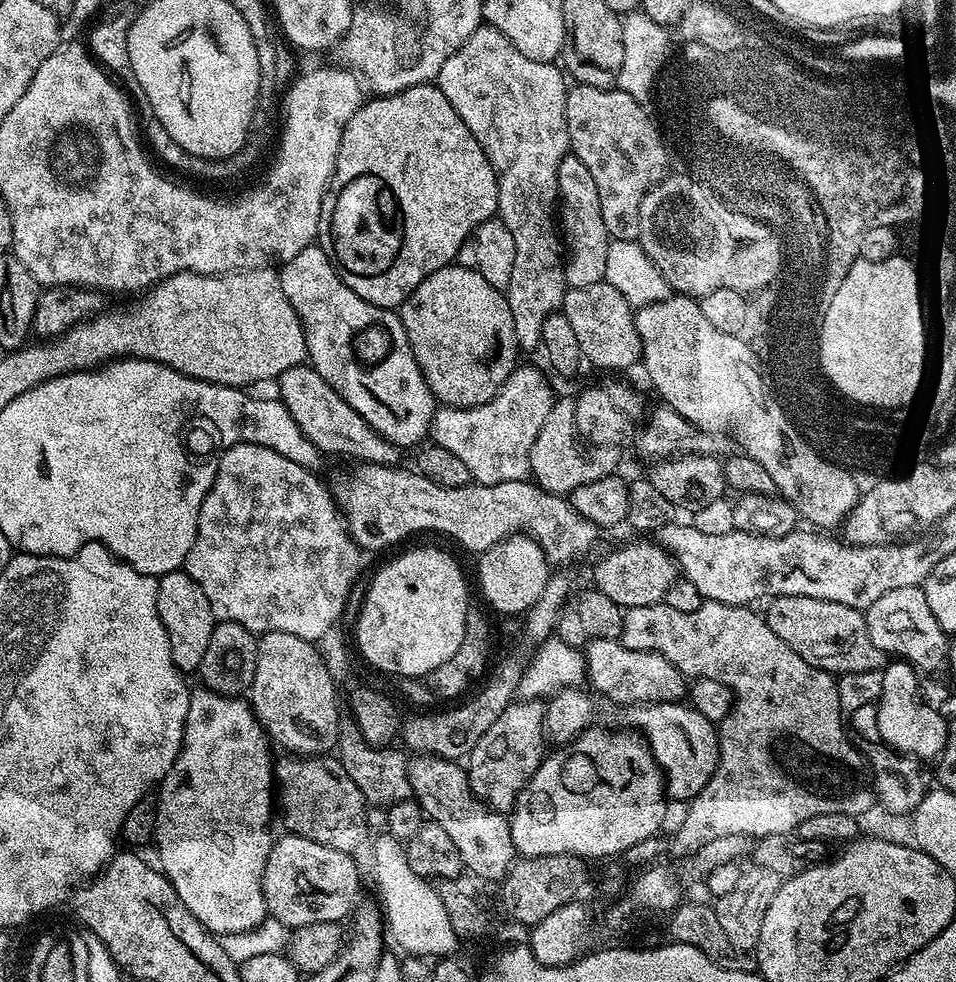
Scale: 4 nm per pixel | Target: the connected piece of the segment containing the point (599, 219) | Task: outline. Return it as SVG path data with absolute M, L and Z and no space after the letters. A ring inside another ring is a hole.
M575 154L564 157L558 172L560 186L559 207L562 209L562 240L566 245L566 267L564 273L569 288L585 288L601 283L607 274L607 256L610 237L602 216L598 186Z

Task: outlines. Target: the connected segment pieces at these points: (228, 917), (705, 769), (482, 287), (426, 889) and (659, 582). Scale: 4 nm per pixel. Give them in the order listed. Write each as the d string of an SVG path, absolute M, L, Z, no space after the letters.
M193 691L188 697L188 713L184 722L184 742L180 755L172 769L164 776L158 785L160 797L155 797L156 805L156 835L154 848L160 851L159 867L169 882L174 886L178 898L194 914L209 932L213 934L247 932L263 922L266 917L264 907L264 891L260 888L260 874L264 871L264 861L268 859L268 851L274 843L274 836L268 833L268 815L274 804L274 756L268 753L269 737L266 729L258 719L251 703L247 699L235 700L232 696L219 696L216 692Z
M684 702L649 704L637 707L635 712L639 731L664 774L667 795L691 802L704 789L720 759L717 725Z
M458 262L430 273L405 298L398 309L398 315L414 350L414 358L433 396L441 405L449 408L477 408L479 404L495 398L502 385L510 378L510 374L518 367L516 330L507 295L486 282L482 274L463 268Z
M391 834L373 839L372 860L376 863L376 888L380 891L379 907L386 921L387 931L405 949L405 953L425 958L448 958L458 945L458 937L452 929L446 908L435 887L425 877L410 870L406 848Z
M651 542L651 544L628 544L625 548L620 548L617 552L602 557L592 568L590 584L596 591L606 594L606 598L610 598L610 602L614 602L620 605L621 609L627 610L634 606L650 606L661 603L666 590L670 590L670 586L676 583L677 579L678 567L673 557L656 542Z

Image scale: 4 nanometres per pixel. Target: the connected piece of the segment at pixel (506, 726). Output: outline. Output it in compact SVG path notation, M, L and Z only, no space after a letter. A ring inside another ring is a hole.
M536 698L528 699L532 700L517 699L510 703L466 757L468 784L472 787L472 792L488 807L505 814L515 809L516 799L524 791L529 778L540 768L540 761L546 755L545 705L539 704L534 700Z

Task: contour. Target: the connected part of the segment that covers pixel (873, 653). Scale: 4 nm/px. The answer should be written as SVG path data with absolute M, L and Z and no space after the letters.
M778 596L766 611L770 630L806 662L833 674L876 671L886 664L886 653L870 638L865 613L858 608L842 606L805 596Z

